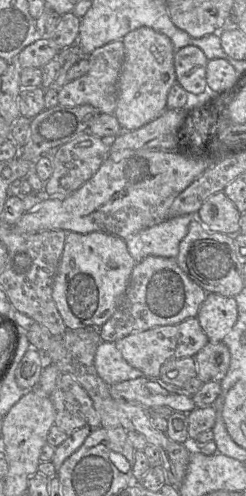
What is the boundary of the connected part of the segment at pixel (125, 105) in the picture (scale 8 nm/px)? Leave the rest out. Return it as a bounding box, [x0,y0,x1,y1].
[114,27,177,131]

